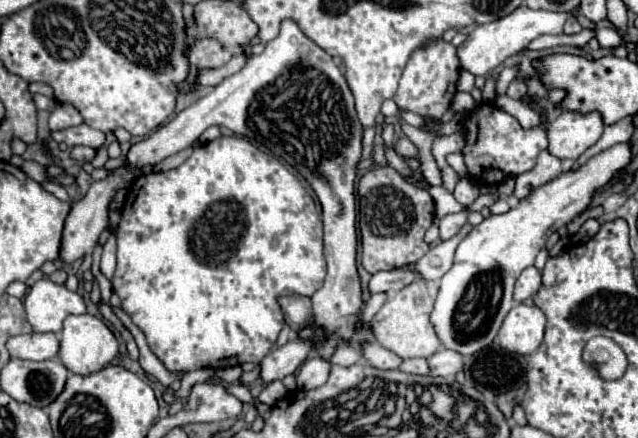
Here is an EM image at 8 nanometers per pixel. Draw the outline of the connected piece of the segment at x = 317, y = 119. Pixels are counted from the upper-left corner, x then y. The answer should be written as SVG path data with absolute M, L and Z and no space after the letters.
M284 20L280 24L280 34L266 44L266 50L258 56L248 54L246 64L236 74L224 78L210 94L202 96L198 102L184 108L176 118L172 118L168 124L160 126L152 136L146 140L134 144L128 152L128 166L118 168L114 174L110 174L106 180L94 182L88 190L88 194L74 202L70 208L70 214L66 216L64 232L62 232L62 244L60 244L60 260L66 264L76 262L84 254L92 254L102 230L108 228L108 204L112 196L126 184L130 184L146 164L158 164L160 160L188 148L194 144L200 134L208 126L224 126L236 136L248 138L254 144L266 146L272 154L278 158L284 158L298 174L302 174L312 190L316 192L320 204L322 204L322 222L324 222L324 256L328 262L328 272L324 286L312 296L312 312L314 312L314 326L324 326L330 332L330 338L320 342L316 348L322 358L330 358L336 350L336 346L344 340L372 340L370 324L366 324L362 330L354 330L356 320L360 318L362 308L362 296L360 296L360 278L356 272L356 198L354 198L354 176L356 176L356 164L360 162L360 150L362 150L362 126L358 120L358 114L354 110L354 98L346 84L346 78L342 76L340 68L334 64L332 56L326 54L320 46L316 46L292 20Z

